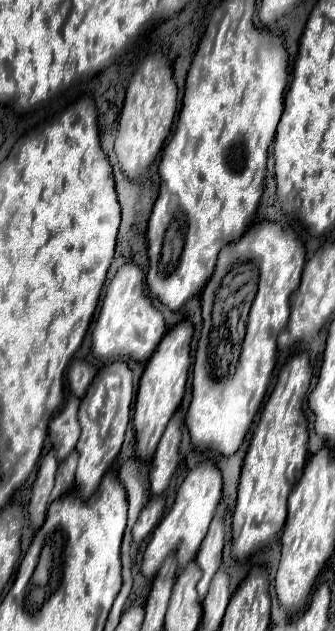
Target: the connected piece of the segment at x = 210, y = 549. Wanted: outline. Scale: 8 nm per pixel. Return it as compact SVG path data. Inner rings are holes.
M225 502L219 504L219 510L211 522L211 528L197 552L197 558L195 562L199 564L203 576L197 584L197 592L199 592L199 602L205 598L207 590L209 590L209 584L211 584L211 578L215 576L215 572L219 570L221 566L221 550L223 550L223 514L225 514Z

